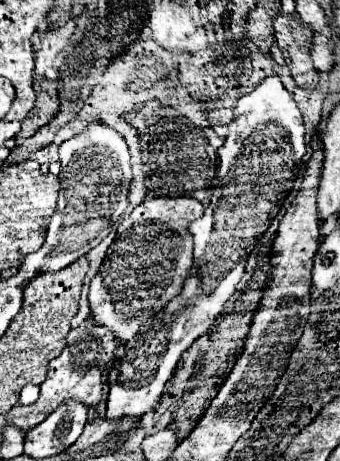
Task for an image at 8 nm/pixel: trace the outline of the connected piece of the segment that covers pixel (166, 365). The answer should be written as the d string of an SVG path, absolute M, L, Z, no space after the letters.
M277 74L267 76L251 94L245 94L237 100L235 118L229 124L229 132L225 144L219 148L219 186L213 190L211 202L205 210L205 216L189 224L189 232L195 238L195 262L189 278L179 296L173 298L171 304L153 318L149 318L137 336L125 344L125 354L117 358L109 370L109 396L107 396L107 420L113 422L117 418L139 420L147 412L151 412L161 396L165 394L165 384L173 376L181 354L209 330L209 318L215 318L223 312L223 304L235 294L239 280L245 274L247 256L257 244L257 238L265 234L271 220L281 210L287 194L293 188L293 182L299 172L299 164L305 156L305 124L301 112L285 90L281 78Z

